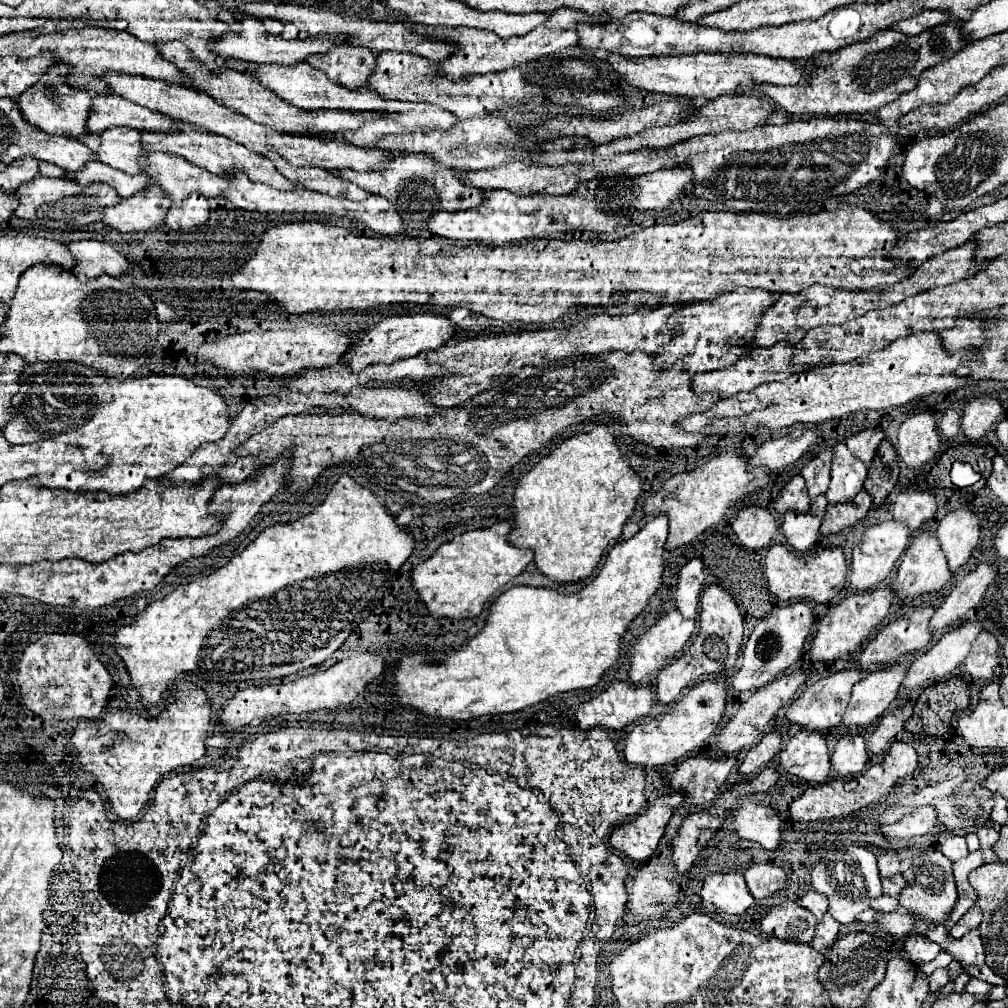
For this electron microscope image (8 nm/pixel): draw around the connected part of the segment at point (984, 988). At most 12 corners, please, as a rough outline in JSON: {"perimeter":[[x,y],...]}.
{"perimeter":[[970,979],[966,991],[976,1001],[988,1003],[988,993],[994,985]]}

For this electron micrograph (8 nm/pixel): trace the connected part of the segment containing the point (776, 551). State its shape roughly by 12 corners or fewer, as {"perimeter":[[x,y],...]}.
{"perimeter":[[840,547],[766,553],[780,601],[828,603],[846,583]]}

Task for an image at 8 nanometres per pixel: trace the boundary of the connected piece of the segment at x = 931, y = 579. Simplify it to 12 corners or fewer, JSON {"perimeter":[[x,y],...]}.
{"perimeter":[[934,533],[914,537],[892,589],[908,597],[942,591],[950,579]]}

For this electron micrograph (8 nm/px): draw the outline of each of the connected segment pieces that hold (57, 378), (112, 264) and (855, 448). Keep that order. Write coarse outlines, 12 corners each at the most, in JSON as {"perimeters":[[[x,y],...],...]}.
{"perimeters":[[[24,367],[12,421],[40,484],[126,495],[222,439],[230,413],[184,377]],[[74,241],[72,273],[88,281],[120,277],[130,261],[104,241]],[[866,429],[846,441],[852,455],[870,465],[884,433]]]}

